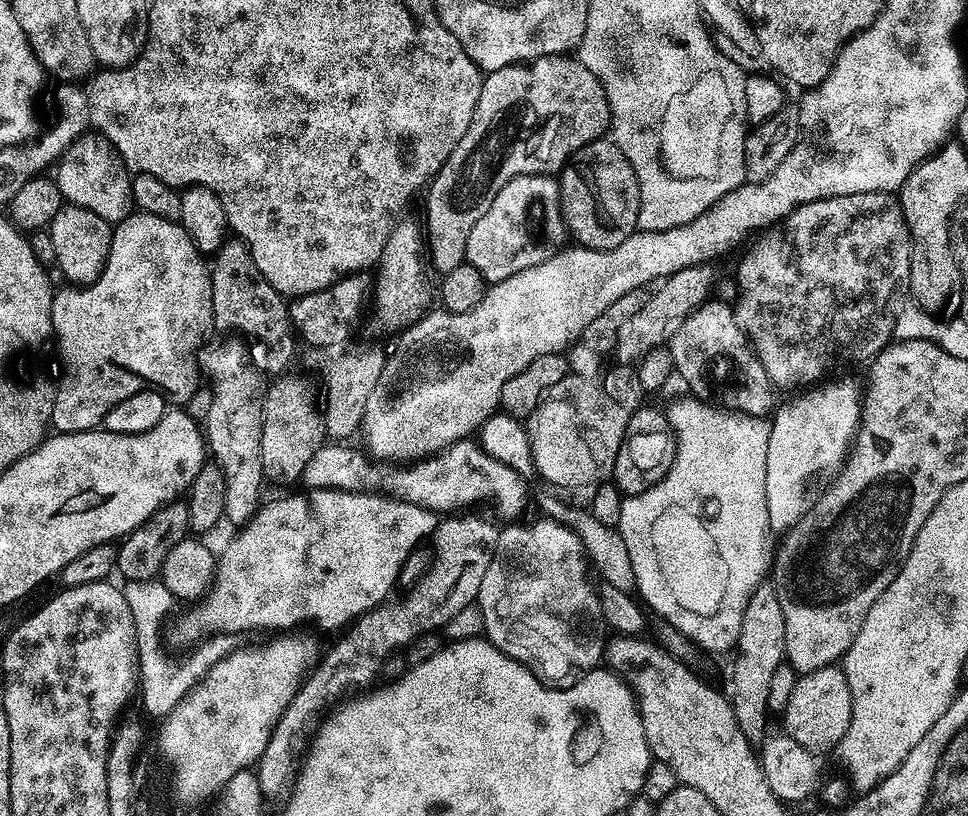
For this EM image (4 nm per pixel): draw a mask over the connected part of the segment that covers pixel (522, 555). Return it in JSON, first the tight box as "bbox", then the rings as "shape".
{"bbox":[478,518,606,688],"shape":[[[538,518],[534,524],[516,522],[499,533],[496,537],[496,548],[492,552],[490,566],[486,566],[486,574],[482,578],[482,590],[478,590],[478,605],[484,619],[483,635],[498,650],[502,650],[510,658],[514,658],[520,664],[528,665],[528,668],[538,679],[553,688],[573,688],[584,675],[593,672],[595,668],[601,667],[604,660],[604,649],[606,647],[606,625],[602,614],[602,606],[596,596],[596,588],[593,581],[588,581],[586,567],[586,555],[580,540],[564,525],[545,518]]]}

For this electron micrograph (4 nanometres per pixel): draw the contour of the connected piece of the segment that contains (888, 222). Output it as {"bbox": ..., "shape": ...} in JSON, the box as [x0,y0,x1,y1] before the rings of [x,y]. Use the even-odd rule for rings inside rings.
{"bbox":[734,192,912,390],"shape":[[[863,192],[806,202],[795,208],[779,224],[773,224],[763,234],[757,235],[755,240],[756,245],[741,258],[740,265],[736,268],[736,288],[740,291],[740,297],[734,300],[734,311],[738,326],[747,334],[748,343],[752,345],[752,351],[755,352],[758,362],[762,362],[762,370],[766,370],[772,385],[777,389],[804,390],[809,386],[819,385],[827,377],[824,376],[827,372],[832,372],[843,364],[856,364],[859,360],[871,361],[881,350],[888,347],[893,339],[892,331],[898,311],[896,295],[900,291],[903,293],[908,287],[912,261],[912,235],[899,199],[893,193]]]}

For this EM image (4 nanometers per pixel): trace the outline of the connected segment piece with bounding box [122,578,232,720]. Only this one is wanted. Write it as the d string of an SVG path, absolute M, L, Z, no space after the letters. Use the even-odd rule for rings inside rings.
M158 578L155 580L130 580L123 585L122 591L126 598L126 604L130 607L130 614L134 617L136 648L139 650L140 678L138 681L138 692L140 699L142 698L142 704L145 710L152 717L157 718L157 720L162 720L168 716L170 710L181 701L182 697L184 697L228 651L231 651L232 644L228 642L229 637L227 635L217 634L208 641L205 641L201 645L203 648L196 651L194 656L188 657L183 662L181 668L178 663L172 662L166 655L162 654L160 648L160 640L162 644L162 635L164 632L162 622L165 620L171 606L174 605L172 594L168 588L166 588L165 584Z

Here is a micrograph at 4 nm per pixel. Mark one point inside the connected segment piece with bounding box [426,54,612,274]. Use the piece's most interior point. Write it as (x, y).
(531, 116)

